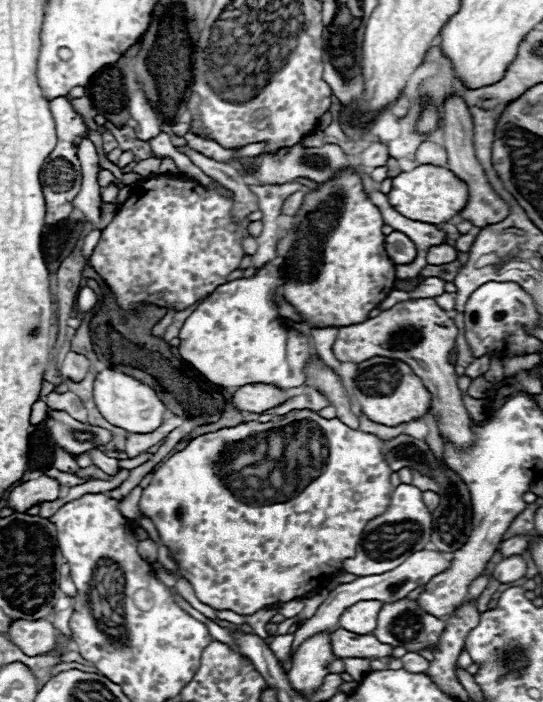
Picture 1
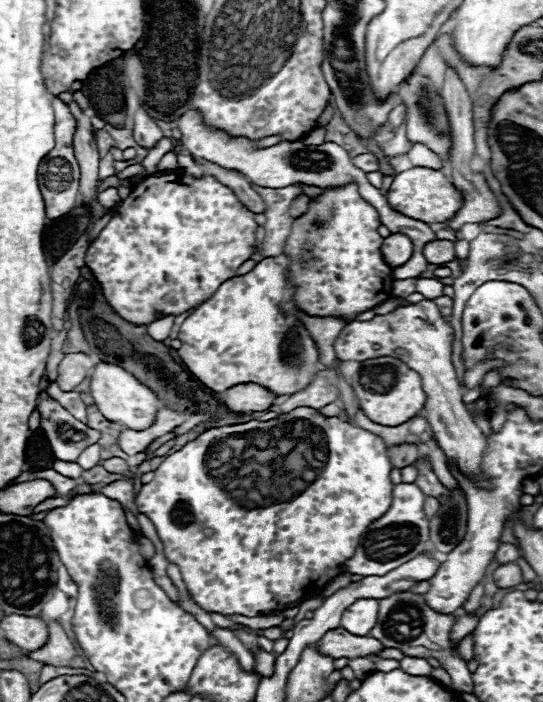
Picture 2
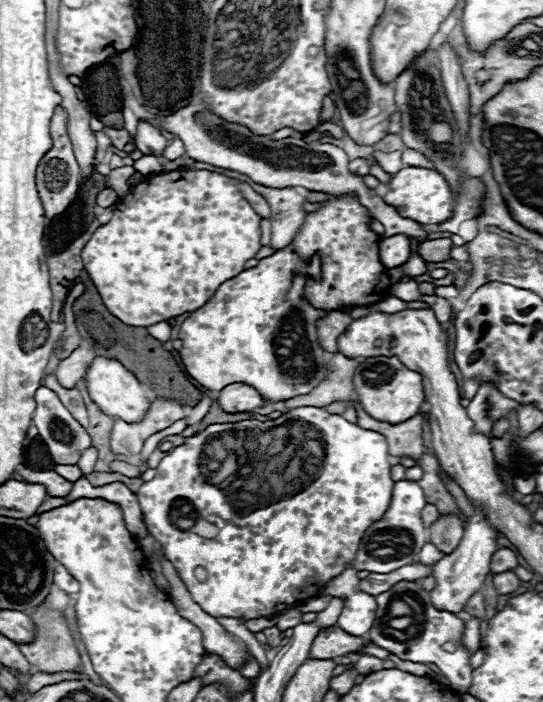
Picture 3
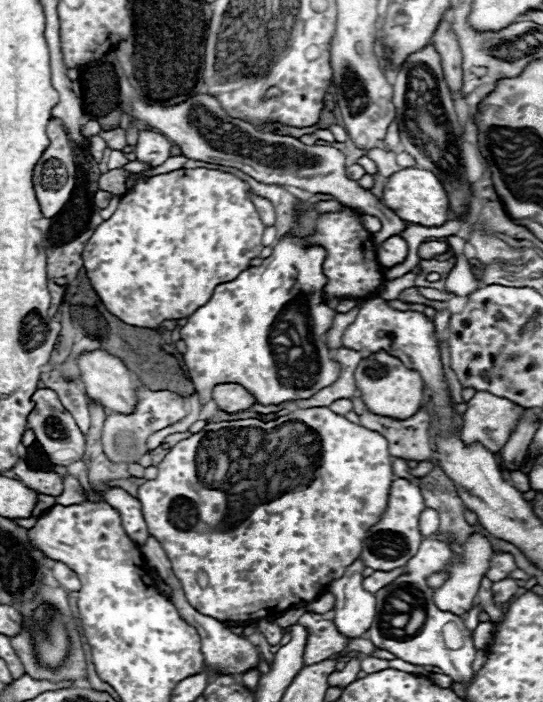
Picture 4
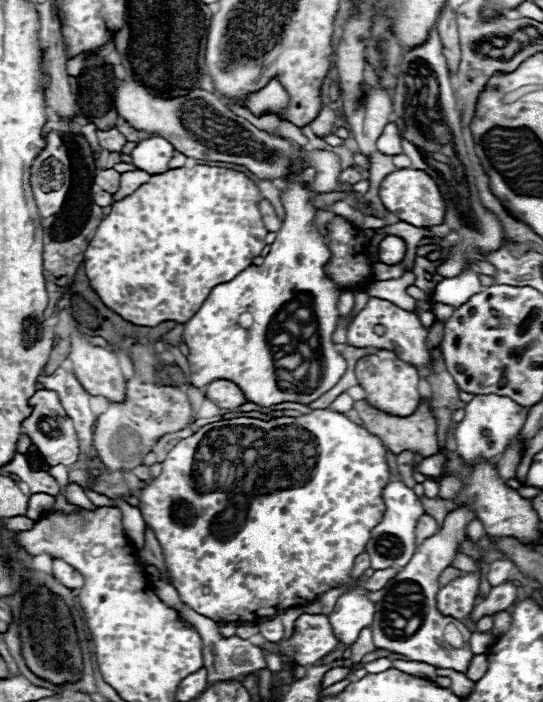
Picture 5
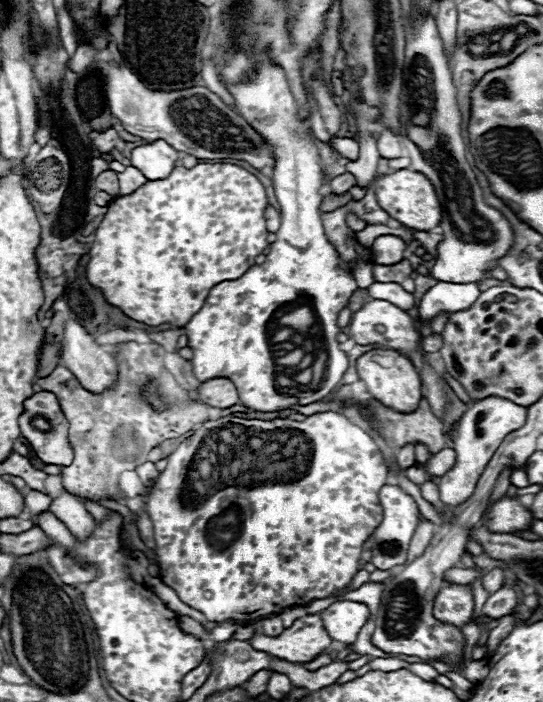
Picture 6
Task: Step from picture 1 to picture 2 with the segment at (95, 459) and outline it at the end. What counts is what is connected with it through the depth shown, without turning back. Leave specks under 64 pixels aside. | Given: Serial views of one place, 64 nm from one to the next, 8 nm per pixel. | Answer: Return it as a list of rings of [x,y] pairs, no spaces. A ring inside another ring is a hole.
[[[108,458],[108,460],[100,460],[100,466],[106,470],[106,472],[112,472],[112,474],[126,474],[126,476],[132,476],[132,472],[128,472],[128,464],[122,460],[122,458]]]

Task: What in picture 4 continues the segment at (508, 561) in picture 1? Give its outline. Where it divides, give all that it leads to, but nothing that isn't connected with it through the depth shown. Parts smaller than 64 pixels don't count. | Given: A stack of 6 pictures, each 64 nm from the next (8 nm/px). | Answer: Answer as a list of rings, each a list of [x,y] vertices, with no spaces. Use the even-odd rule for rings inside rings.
[[[504,578],[504,580],[498,580],[498,582],[492,582],[492,594],[494,594],[494,602],[496,604],[504,604],[508,602],[518,590],[518,584],[514,578]]]

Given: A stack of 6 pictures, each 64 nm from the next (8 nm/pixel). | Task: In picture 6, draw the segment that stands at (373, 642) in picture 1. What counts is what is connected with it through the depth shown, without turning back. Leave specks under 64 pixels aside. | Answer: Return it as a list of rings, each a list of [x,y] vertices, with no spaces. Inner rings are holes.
[[[306,614],[298,618],[278,638],[264,636],[260,622],[254,624],[254,628],[256,628],[256,634],[250,640],[254,648],[260,648],[260,652],[268,652],[270,656],[296,662],[296,664],[306,664],[314,660],[332,644],[332,638],[328,636],[324,622],[318,614]]]

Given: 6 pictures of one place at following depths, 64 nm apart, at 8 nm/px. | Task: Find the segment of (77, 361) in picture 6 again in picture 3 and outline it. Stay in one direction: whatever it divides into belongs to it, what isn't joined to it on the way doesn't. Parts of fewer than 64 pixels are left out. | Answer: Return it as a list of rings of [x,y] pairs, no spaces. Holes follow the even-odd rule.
[[[96,356],[94,362],[90,364],[84,380],[86,380],[86,386],[88,386],[90,398],[110,418],[120,418],[120,420],[128,420],[128,422],[140,422],[146,416],[152,400],[156,398],[154,392],[148,386],[140,384],[136,380],[136,376],[132,372],[128,372],[118,360]]]

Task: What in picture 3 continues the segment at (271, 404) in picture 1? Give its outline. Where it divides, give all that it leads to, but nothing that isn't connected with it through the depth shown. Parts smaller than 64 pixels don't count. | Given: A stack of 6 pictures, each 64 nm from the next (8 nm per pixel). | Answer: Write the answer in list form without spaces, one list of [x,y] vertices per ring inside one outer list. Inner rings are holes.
[[[240,382],[222,388],[216,394],[216,400],[222,406],[222,410],[226,410],[230,414],[234,414],[234,412],[252,412],[254,408],[260,408],[266,402],[256,388],[252,388],[248,384],[240,384]]]

